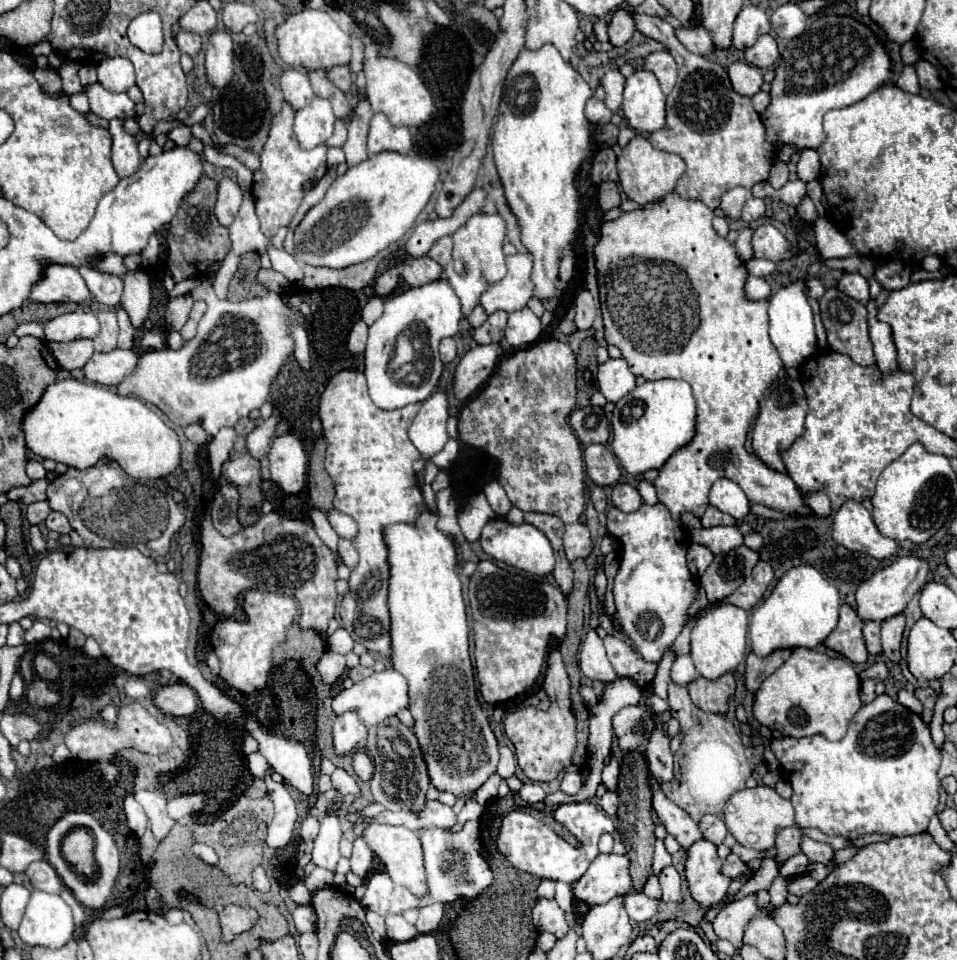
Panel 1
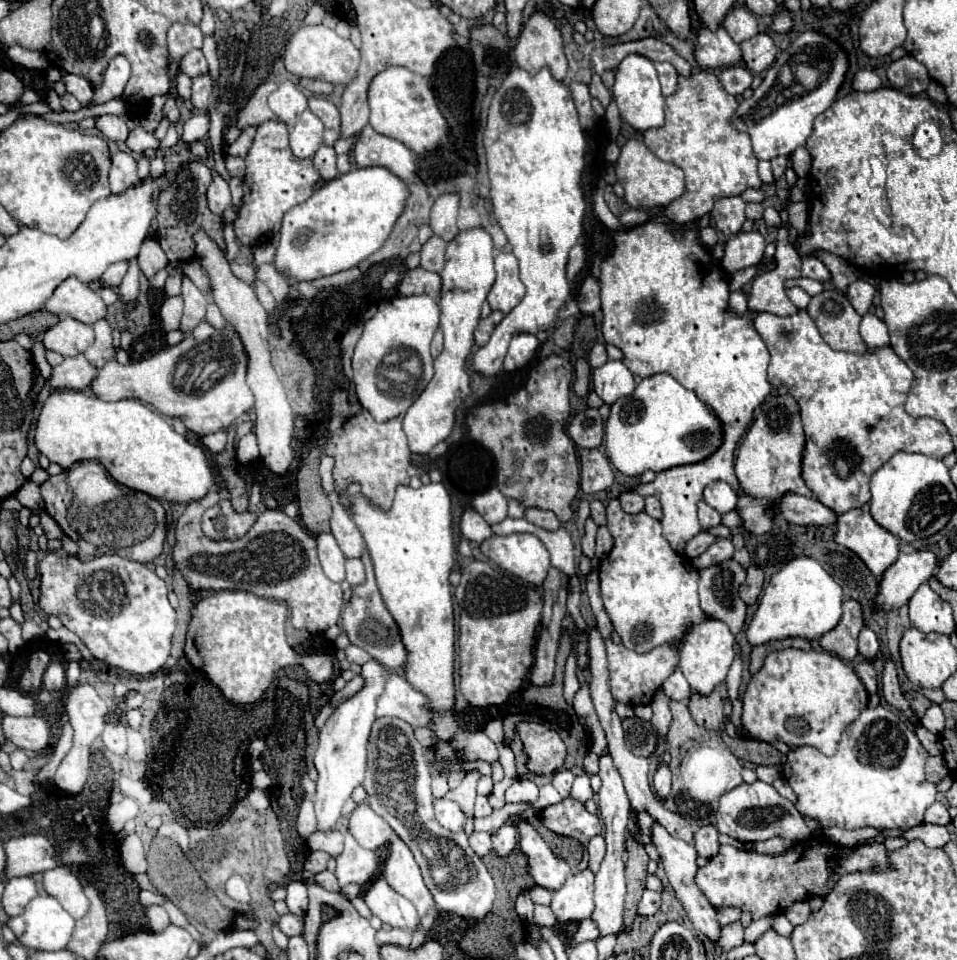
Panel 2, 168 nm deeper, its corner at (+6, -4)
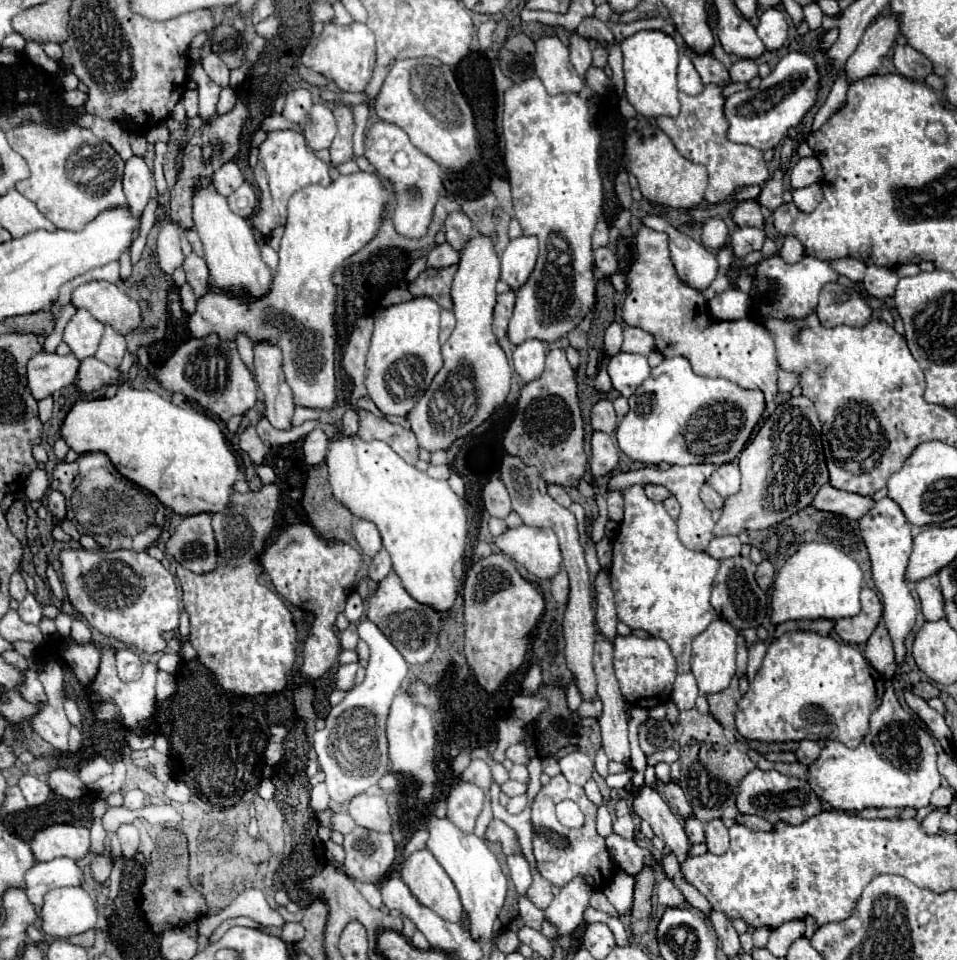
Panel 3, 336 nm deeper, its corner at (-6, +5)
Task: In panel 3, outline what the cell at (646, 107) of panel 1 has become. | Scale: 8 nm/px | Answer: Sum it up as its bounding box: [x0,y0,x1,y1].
[620,30,680,118]

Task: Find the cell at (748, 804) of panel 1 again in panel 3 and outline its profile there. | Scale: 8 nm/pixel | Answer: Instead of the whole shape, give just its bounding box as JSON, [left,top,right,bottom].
[736,770,820,824]

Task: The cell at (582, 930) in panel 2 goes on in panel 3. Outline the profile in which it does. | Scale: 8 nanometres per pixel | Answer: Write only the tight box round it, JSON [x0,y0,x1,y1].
[590,892,618,916]

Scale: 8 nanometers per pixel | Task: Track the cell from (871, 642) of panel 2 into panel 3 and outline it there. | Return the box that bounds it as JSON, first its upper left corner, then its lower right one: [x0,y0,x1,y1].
[864,622,896,678]

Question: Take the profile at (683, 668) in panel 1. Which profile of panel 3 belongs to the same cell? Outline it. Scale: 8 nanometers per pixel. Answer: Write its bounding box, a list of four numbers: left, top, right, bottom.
[672,674,698,710]

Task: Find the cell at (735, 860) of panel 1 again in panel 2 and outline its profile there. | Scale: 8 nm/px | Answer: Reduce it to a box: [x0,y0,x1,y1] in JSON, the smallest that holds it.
[696,835,888,919]

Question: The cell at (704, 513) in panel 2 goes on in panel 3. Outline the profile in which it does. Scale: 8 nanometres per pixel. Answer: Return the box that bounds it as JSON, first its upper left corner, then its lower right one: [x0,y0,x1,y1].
[700,484,724,510]

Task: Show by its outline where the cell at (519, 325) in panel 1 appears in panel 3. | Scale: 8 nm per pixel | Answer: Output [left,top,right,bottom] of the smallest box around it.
[514,340,546,382]

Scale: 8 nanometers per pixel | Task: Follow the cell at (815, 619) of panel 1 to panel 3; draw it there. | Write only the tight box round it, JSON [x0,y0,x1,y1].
[770,542,862,626]

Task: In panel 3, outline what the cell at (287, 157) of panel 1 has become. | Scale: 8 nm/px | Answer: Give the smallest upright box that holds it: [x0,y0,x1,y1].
[252,130,330,236]

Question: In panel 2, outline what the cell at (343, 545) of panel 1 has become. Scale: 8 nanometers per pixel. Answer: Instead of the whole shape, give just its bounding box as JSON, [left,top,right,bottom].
[346,559,366,587]

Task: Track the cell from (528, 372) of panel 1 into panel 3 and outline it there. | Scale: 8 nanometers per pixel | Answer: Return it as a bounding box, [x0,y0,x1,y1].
[504,348,588,488]

